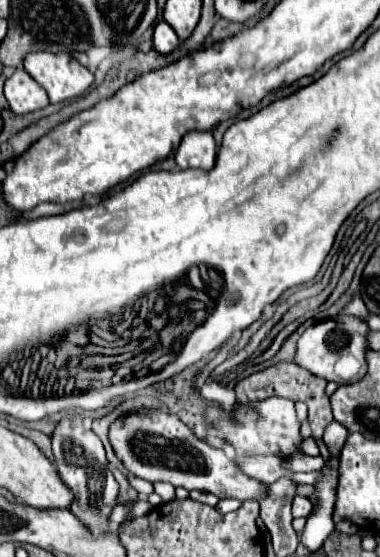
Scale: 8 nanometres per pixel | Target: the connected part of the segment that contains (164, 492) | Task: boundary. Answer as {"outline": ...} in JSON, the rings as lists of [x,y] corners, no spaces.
{"outline":[[[155,483],[155,493],[167,503],[175,499],[175,487],[171,483]]]}

